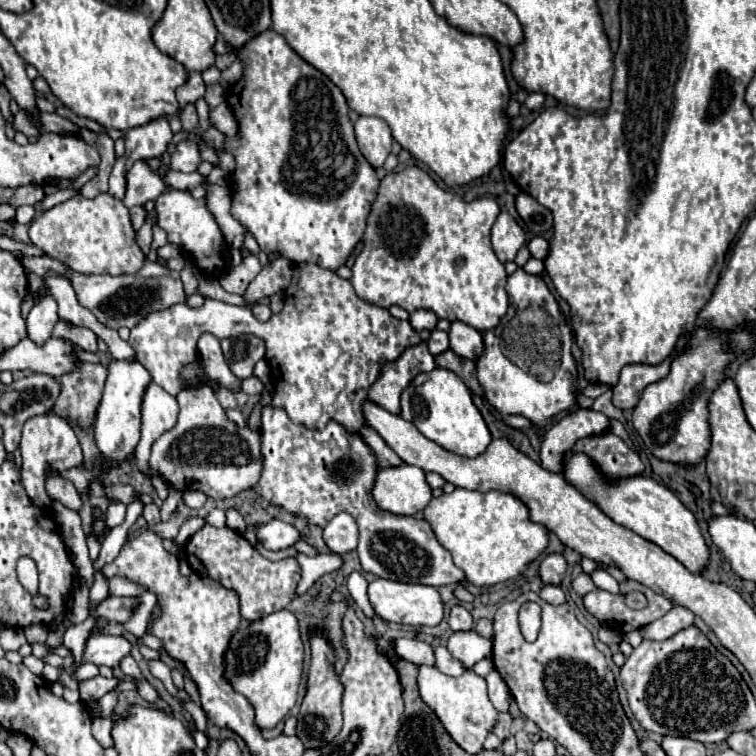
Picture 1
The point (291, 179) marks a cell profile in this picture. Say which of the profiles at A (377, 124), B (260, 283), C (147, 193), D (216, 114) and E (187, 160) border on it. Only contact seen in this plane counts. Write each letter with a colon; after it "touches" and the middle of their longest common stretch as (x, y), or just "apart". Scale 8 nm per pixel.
A: touches (360, 150)
B: touches (286, 257)
C: apart
D: touches (234, 117)
E: apart

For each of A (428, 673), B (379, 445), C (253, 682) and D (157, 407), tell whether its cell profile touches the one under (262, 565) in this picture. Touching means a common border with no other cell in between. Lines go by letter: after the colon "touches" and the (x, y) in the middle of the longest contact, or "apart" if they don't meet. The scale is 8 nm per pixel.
A: apart
B: apart
C: touches (265, 615)
D: apart

